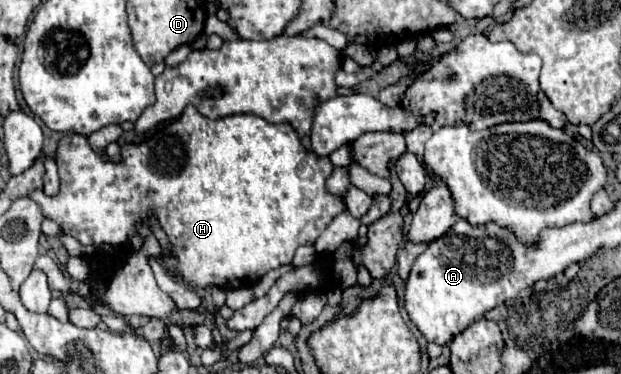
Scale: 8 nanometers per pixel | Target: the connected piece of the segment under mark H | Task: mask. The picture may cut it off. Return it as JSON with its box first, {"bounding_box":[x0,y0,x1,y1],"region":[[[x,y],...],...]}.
{"bounding_box":[30,105,346,289],"region":[[[188,105],[184,109],[184,113],[158,127],[154,131],[154,135],[140,143],[140,145],[126,145],[122,147],[122,163],[112,163],[108,157],[102,157],[98,153],[94,153],[94,149],[90,147],[88,139],[84,135],[76,135],[76,133],[70,133],[70,135],[64,135],[60,139],[60,145],[58,145],[58,151],[56,151],[56,163],[58,163],[58,173],[60,173],[60,193],[56,197],[48,197],[44,195],[42,191],[32,191],[30,197],[42,207],[44,215],[52,221],[56,221],[58,225],[62,225],[64,233],[72,235],[74,239],[78,239],[82,245],[102,245],[102,243],[110,243],[118,249],[122,249],[126,245],[126,239],[130,233],[134,233],[134,227],[136,227],[136,219],[146,219],[148,213],[154,213],[158,217],[158,221],[162,223],[170,243],[172,243],[172,257],[164,259],[168,269],[180,273],[188,283],[196,285],[196,287],[210,287],[210,285],[216,285],[216,287],[226,287],[226,289],[238,289],[238,287],[252,287],[256,281],[260,281],[260,277],[264,277],[264,273],[268,273],[270,269],[278,269],[280,265],[286,265],[292,261],[294,257],[294,251],[300,247],[300,245],[306,245],[308,241],[316,241],[316,237],[326,229],[326,225],[346,209],[344,201],[332,193],[328,193],[326,189],[326,179],[332,175],[334,171],[334,165],[330,163],[328,157],[318,157],[314,159],[314,153],[308,151],[296,129],[290,125],[290,123],[270,123],[258,115],[250,115],[250,113],[238,113],[238,115],[228,115],[228,117],[222,117],[222,119],[208,119],[204,115],[200,115],[196,111],[194,105]]]}

